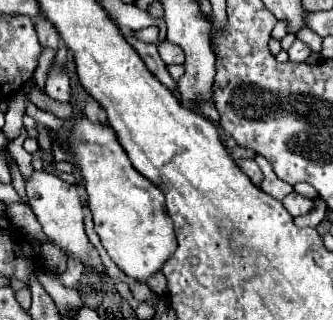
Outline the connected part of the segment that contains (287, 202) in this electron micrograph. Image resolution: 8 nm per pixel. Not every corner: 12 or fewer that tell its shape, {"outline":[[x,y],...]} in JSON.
{"outline":[[296,194],[282,200],[292,216],[302,216],[312,208],[312,200]]}

